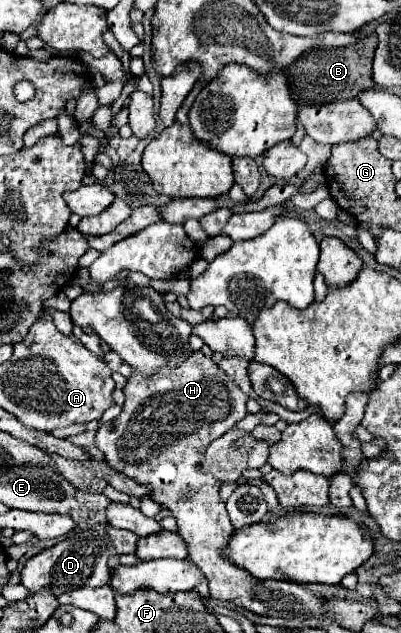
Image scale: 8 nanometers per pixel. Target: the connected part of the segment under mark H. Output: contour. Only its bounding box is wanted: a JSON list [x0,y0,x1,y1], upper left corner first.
[96,351,330,617]

